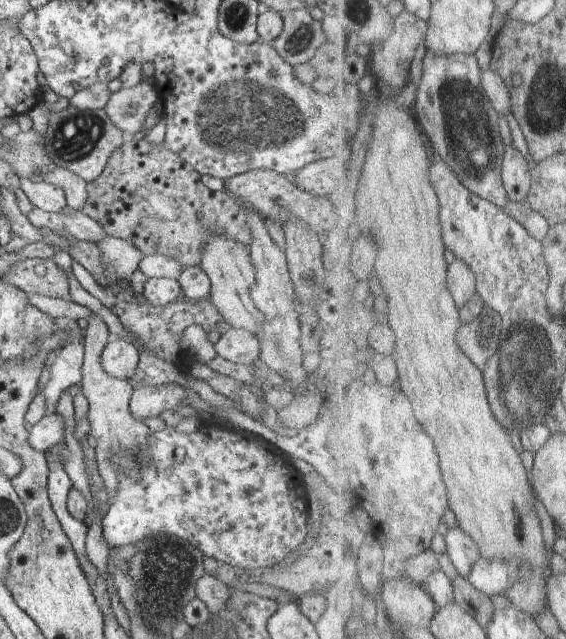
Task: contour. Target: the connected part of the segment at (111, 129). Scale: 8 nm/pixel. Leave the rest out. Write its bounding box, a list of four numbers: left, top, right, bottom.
[44,106,126,184]

